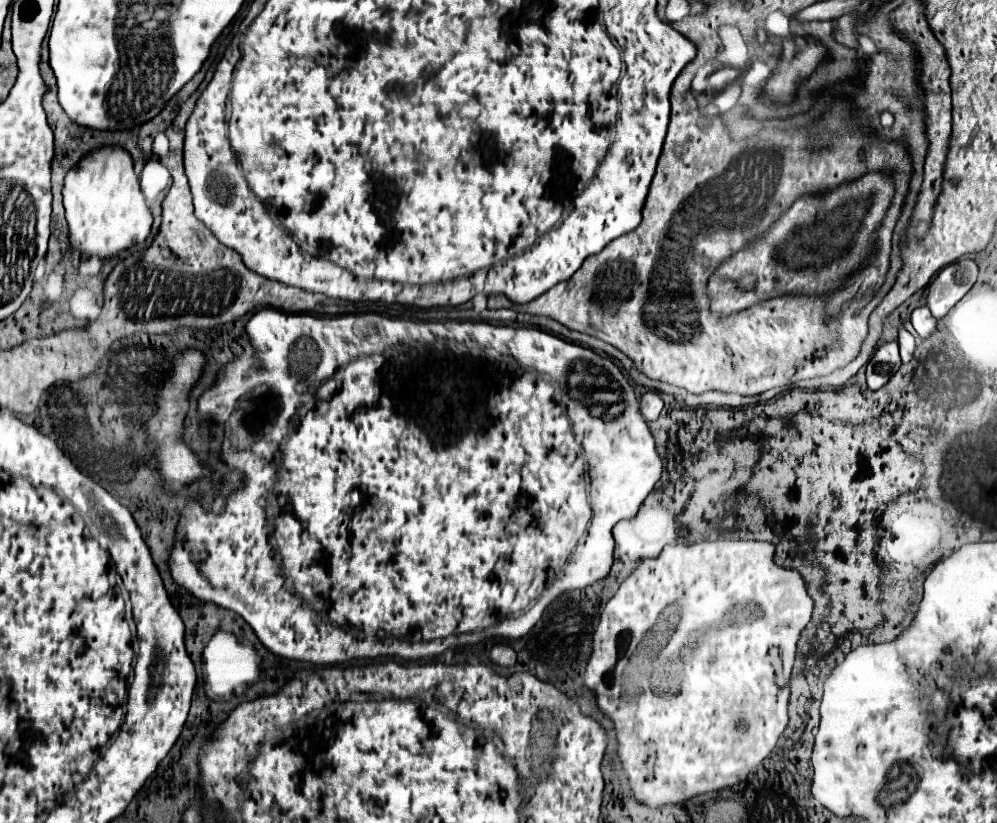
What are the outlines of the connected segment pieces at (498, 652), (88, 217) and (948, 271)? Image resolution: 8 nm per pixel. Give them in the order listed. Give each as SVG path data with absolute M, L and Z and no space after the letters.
M497 644L497 646L493 646L489 658L491 658L493 664L497 664L497 666L501 666L501 668L513 668L515 662L517 662L517 658L515 658L515 650L513 650L511 646L505 646L505 644Z
M117 146L93 150L91 156L85 156L69 170L65 176L63 206L67 212L69 242L79 254L79 260L97 256L105 262L121 250L143 246L153 224L153 216L139 188L139 178L133 172L133 160L127 150Z
M957 260L945 266L929 286L927 306L935 318L943 318L977 282L977 264Z

